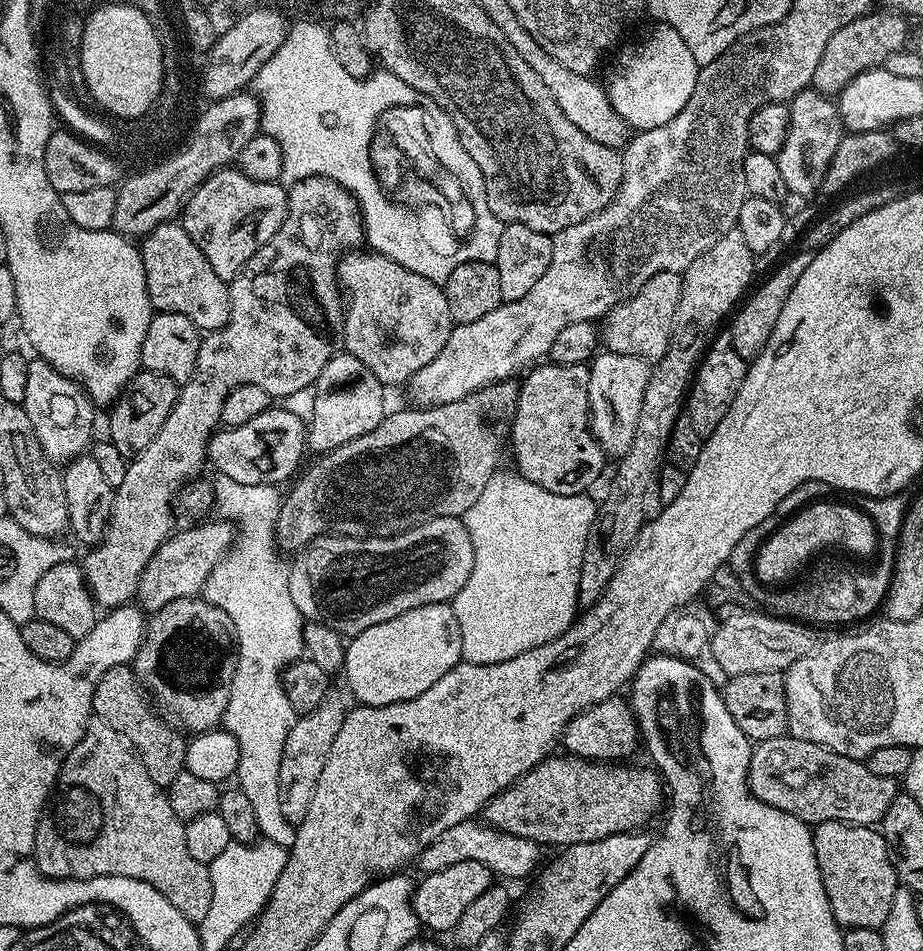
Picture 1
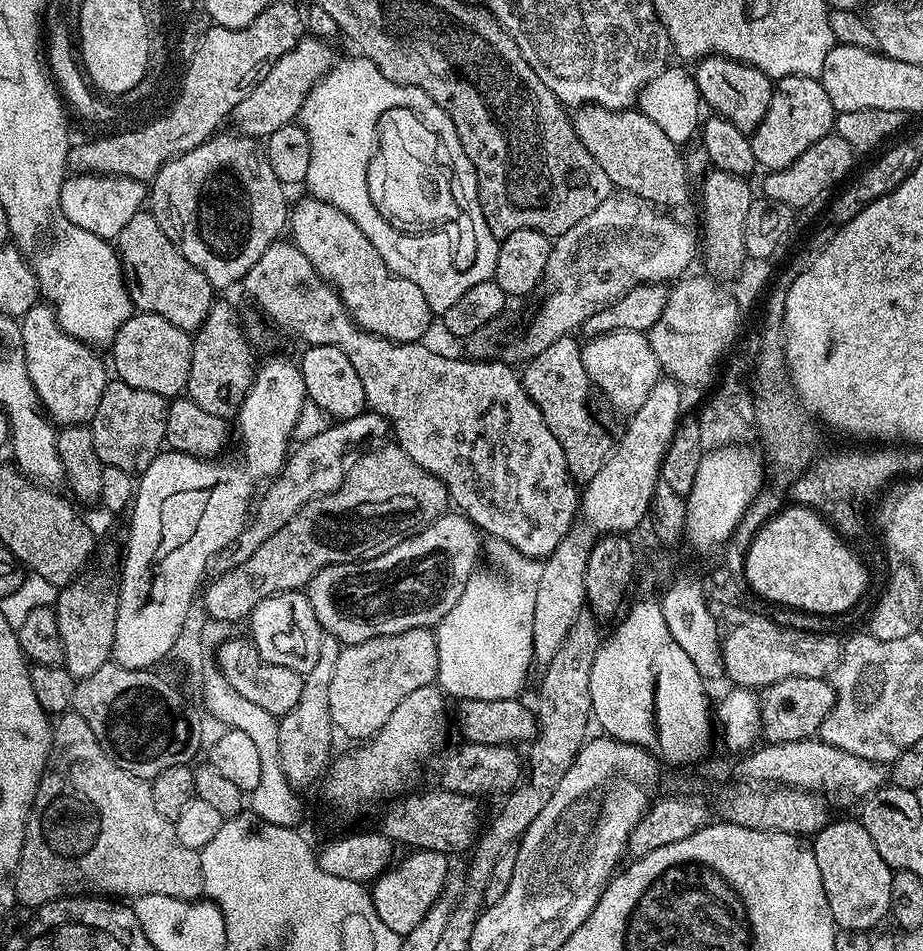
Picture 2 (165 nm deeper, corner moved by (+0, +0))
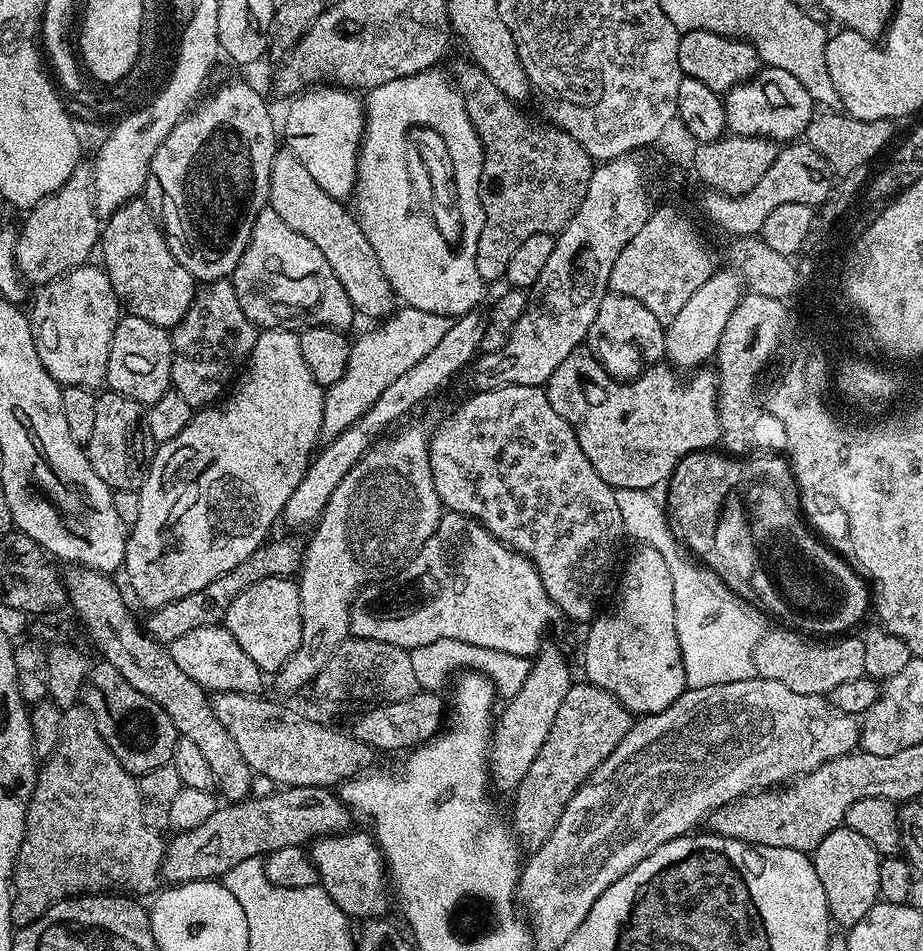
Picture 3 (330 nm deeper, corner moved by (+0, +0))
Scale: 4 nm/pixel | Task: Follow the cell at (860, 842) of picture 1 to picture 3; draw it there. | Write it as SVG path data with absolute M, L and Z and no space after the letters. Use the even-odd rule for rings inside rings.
M843 826L835 828L811 853L812 865L818 874L818 882L822 882L822 890L826 890L828 915L833 921L841 924L844 930L854 927L880 900L878 886L878 870L881 855L862 838L862 834L854 834L854 830Z

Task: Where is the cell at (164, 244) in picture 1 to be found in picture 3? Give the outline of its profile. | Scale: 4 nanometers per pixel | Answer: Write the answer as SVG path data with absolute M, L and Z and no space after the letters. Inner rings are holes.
M128 200L103 221L98 256L104 259L104 273L110 278L110 286L114 286L114 294L127 315L146 318L146 322L169 330L182 322L196 297L198 281L174 258L158 217L147 200Z

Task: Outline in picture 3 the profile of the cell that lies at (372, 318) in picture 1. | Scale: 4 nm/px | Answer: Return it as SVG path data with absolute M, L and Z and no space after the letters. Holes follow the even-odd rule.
M277 151L274 162L270 166L270 194L268 204L290 226L290 230L298 230L302 238L310 238L322 254L326 254L326 262L330 262L330 270L338 274L338 282L346 290L353 309L364 316L384 318L393 311L394 293L392 284L380 265L380 259L374 254L359 219L351 211L344 209L341 201L335 200L306 171L306 166L298 162L293 152Z

